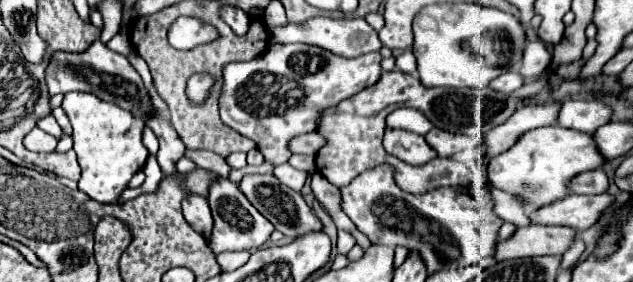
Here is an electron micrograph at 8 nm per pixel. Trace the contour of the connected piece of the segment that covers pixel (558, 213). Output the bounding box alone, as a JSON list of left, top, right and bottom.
[530,193,614,231]

